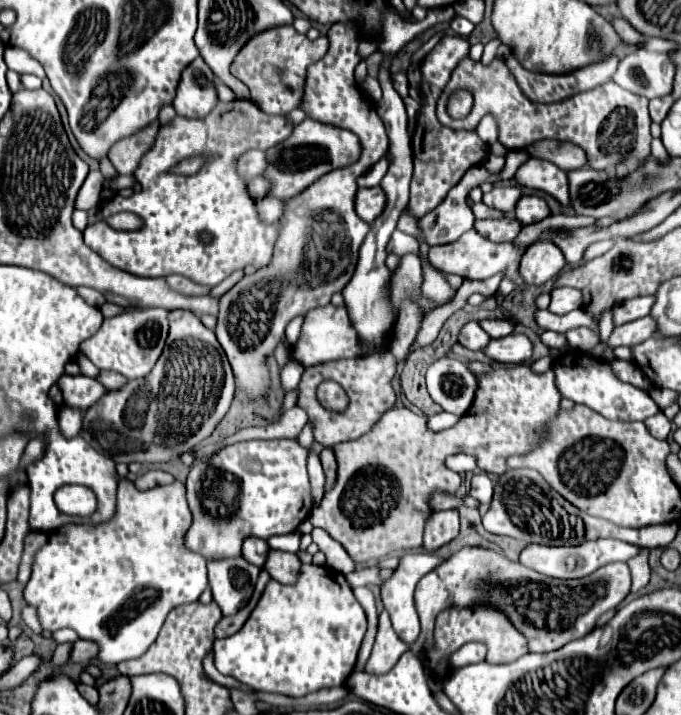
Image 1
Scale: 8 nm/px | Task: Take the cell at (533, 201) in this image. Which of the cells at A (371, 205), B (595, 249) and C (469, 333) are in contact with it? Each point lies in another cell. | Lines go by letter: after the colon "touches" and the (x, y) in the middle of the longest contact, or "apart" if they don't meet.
A: apart
B: apart
C: apart

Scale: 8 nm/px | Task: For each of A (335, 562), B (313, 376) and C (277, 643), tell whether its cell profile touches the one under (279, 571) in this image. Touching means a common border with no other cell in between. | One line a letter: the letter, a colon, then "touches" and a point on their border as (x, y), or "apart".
A: apart
B: apart
C: touches (289, 584)

